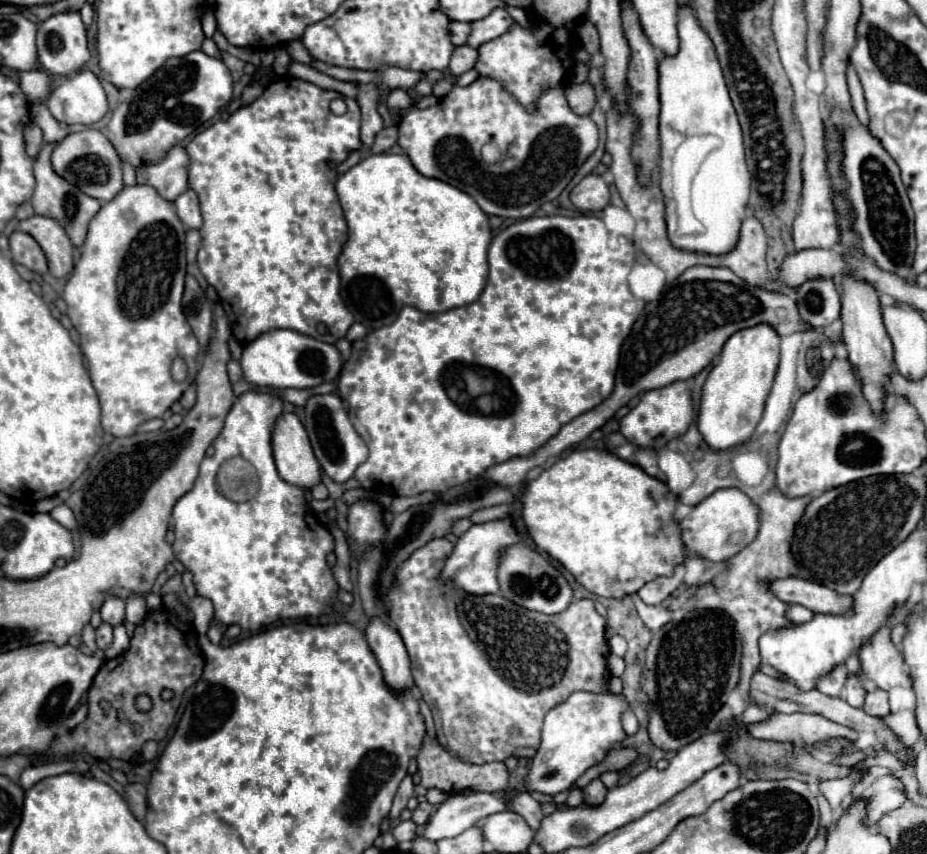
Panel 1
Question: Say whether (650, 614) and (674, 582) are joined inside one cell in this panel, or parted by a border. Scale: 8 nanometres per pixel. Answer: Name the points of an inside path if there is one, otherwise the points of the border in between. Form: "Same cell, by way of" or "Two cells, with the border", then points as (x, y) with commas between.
Two cells, with the border (637, 593), (640, 596), (640, 599), (644, 601), (644, 603), (648, 603), (648, 605), (661, 605)

